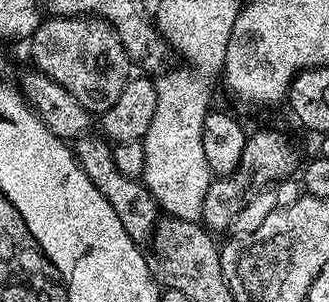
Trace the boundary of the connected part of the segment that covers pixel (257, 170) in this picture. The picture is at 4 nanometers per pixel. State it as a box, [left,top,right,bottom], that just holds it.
[204,131,300,233]

